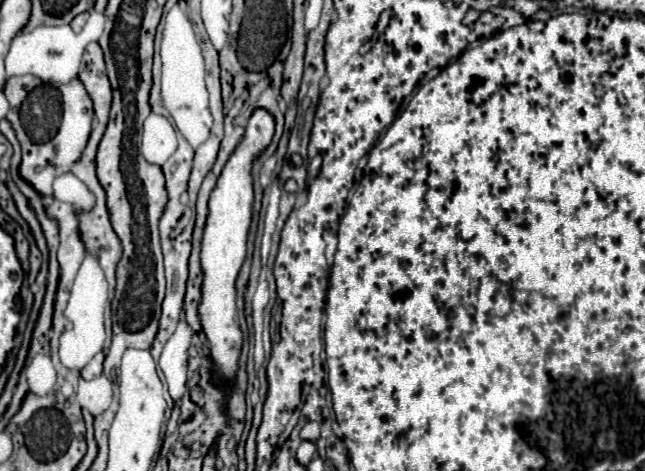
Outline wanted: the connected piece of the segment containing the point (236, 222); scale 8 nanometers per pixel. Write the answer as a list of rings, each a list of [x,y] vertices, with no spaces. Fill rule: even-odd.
[[[254,111],[254,115],[248,119],[246,133],[238,149],[228,159],[226,167],[222,169],[218,183],[210,195],[208,203],[208,221],[202,237],[202,269],[204,269],[204,299],[200,301],[200,319],[204,323],[204,333],[210,343],[210,355],[214,373],[224,379],[234,379],[238,369],[238,355],[242,347],[242,331],[238,323],[234,323],[236,315],[236,277],[246,257],[246,239],[250,229],[250,217],[252,217],[252,161],[254,157],[268,147],[274,135],[274,119],[268,115],[268,111]]]

